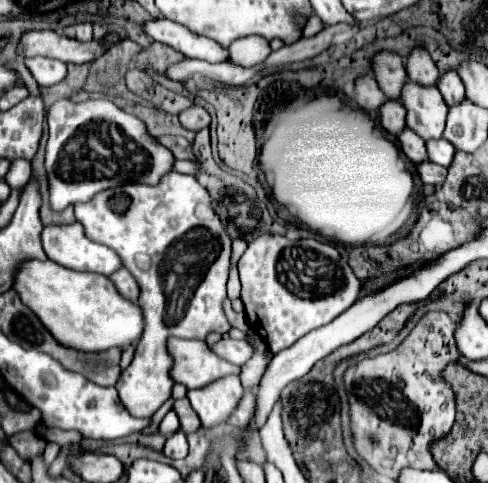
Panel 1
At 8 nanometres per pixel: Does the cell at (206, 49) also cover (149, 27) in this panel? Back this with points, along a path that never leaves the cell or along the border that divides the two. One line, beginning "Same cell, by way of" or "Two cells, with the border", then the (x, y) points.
Same cell, by way of (159, 27)

